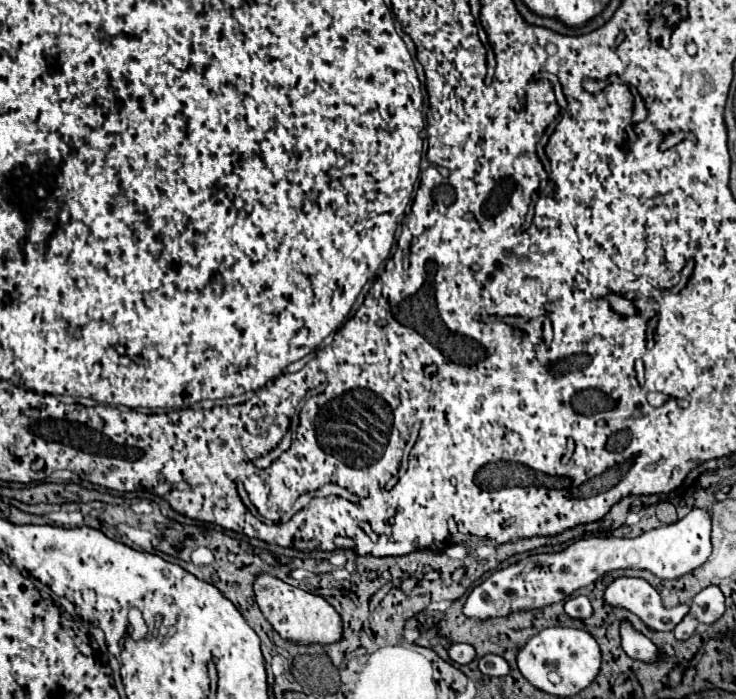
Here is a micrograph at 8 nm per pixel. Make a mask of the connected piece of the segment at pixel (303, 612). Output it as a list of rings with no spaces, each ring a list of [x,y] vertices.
[[[260,573],[256,577],[254,595],[256,595],[256,603],[262,611],[262,615],[268,619],[268,623],[278,631],[278,635],[282,639],[288,639],[294,643],[304,643],[304,645],[306,643],[324,645],[324,643],[334,643],[340,639],[340,633],[342,633],[340,615],[322,597],[302,591],[298,587],[292,587],[268,573]]]

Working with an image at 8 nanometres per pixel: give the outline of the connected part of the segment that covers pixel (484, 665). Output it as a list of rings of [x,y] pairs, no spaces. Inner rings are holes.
[[[490,653],[480,659],[480,671],[488,677],[504,677],[510,673],[510,665],[504,657]]]

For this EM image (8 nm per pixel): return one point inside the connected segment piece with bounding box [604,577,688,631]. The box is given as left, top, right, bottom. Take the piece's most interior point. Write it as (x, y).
(637, 595)

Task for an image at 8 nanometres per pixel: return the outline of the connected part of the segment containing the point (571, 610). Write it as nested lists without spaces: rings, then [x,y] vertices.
[[[578,595],[578,597],[570,597],[566,603],[564,603],[564,609],[570,617],[576,617],[576,619],[586,619],[592,615],[592,605],[588,601],[588,597],[584,595]]]

